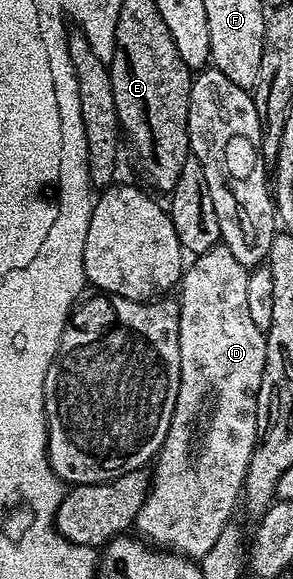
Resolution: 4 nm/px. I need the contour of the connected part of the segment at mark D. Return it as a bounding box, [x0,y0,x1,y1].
[135,246,267,558]

